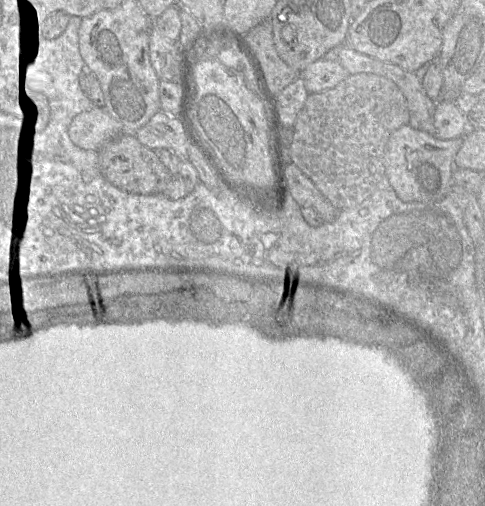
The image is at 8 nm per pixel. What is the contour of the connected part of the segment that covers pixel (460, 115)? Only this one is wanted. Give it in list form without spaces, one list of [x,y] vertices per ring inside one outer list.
[[[438,100],[434,113],[434,136],[440,140],[463,137],[468,131],[467,116],[450,100]]]

